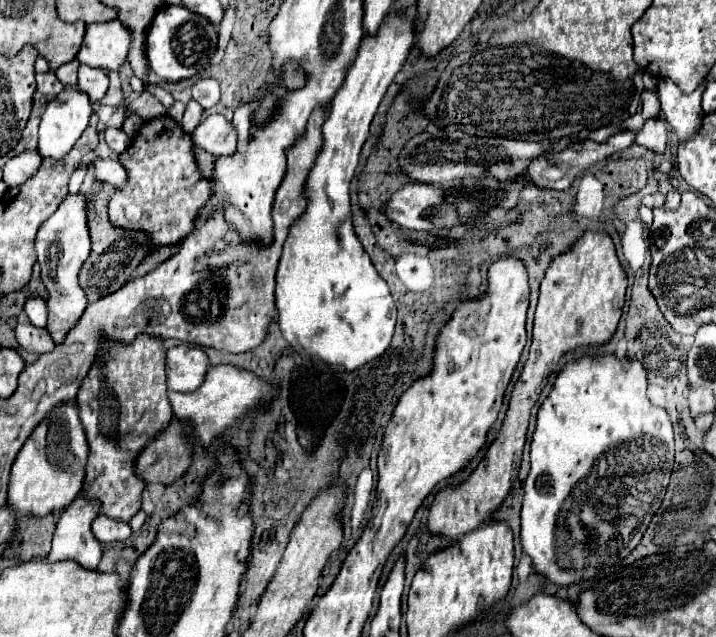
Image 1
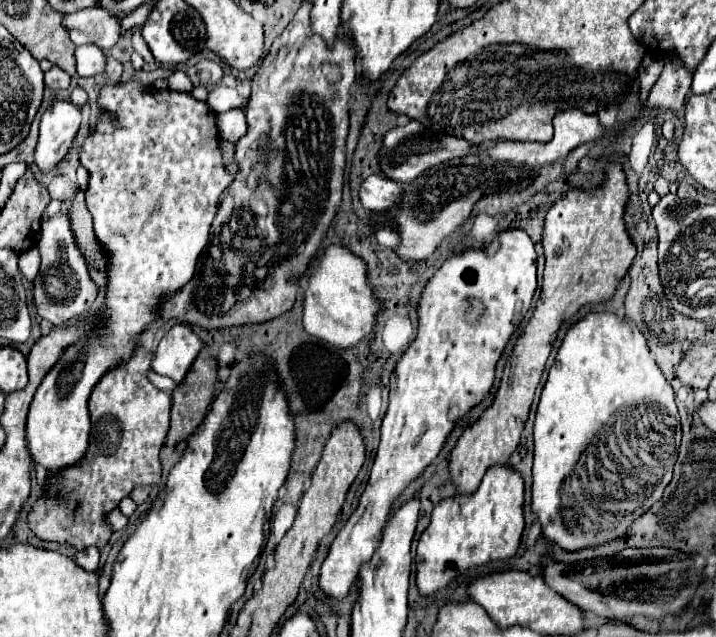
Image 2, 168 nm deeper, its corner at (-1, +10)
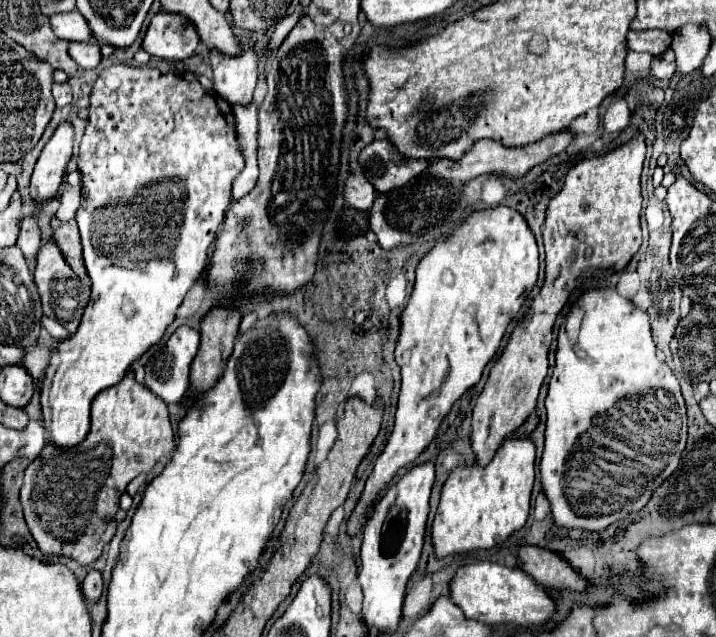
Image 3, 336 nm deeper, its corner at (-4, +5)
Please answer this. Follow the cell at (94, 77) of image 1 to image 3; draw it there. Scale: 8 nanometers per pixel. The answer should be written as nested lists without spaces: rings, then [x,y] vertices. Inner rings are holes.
[[[70,43],[68,53],[82,69],[96,69],[102,59],[98,43]]]

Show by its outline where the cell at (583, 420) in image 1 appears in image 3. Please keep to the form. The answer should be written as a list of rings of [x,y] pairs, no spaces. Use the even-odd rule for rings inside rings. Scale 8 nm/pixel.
[[[592,289],[580,295],[578,301],[586,311],[576,341],[580,355],[574,353],[574,345],[562,325],[556,367],[546,397],[548,421],[540,475],[556,525],[602,531],[630,513],[638,513],[656,487],[676,471],[686,447],[686,405],[676,375],[656,357],[648,315],[640,307],[618,295],[616,289]]]

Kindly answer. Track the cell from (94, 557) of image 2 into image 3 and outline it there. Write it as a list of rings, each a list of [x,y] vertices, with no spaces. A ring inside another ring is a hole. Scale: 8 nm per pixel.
[[[88,571],[84,585],[82,585],[82,593],[84,593],[86,601],[90,601],[90,603],[100,601],[100,595],[102,595],[102,575],[100,575],[100,571]]]

